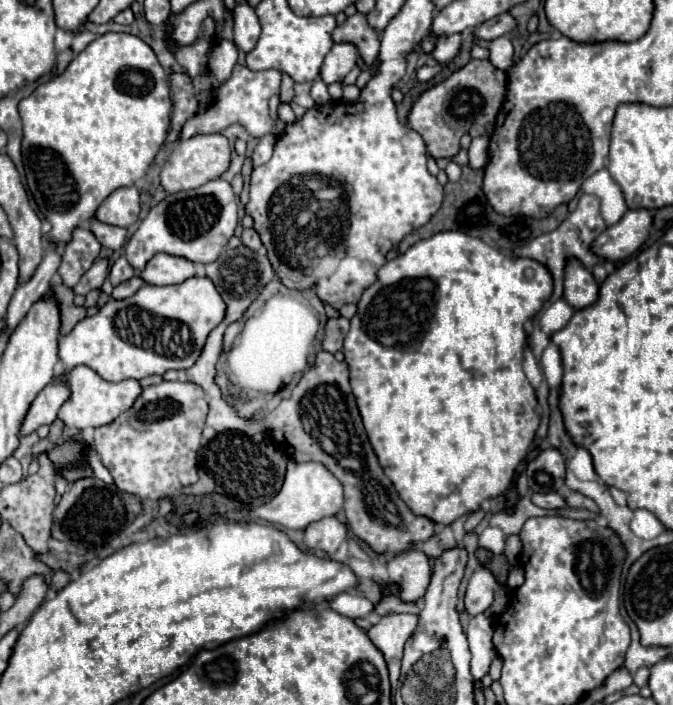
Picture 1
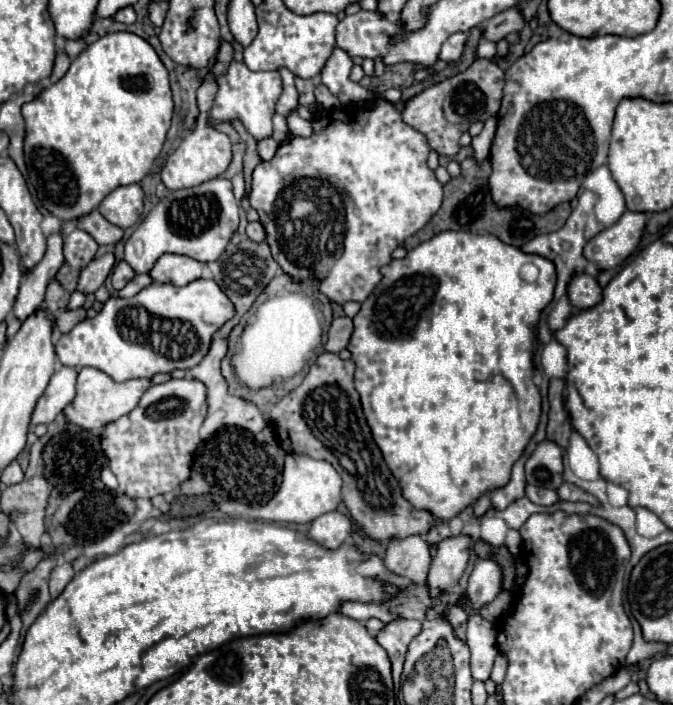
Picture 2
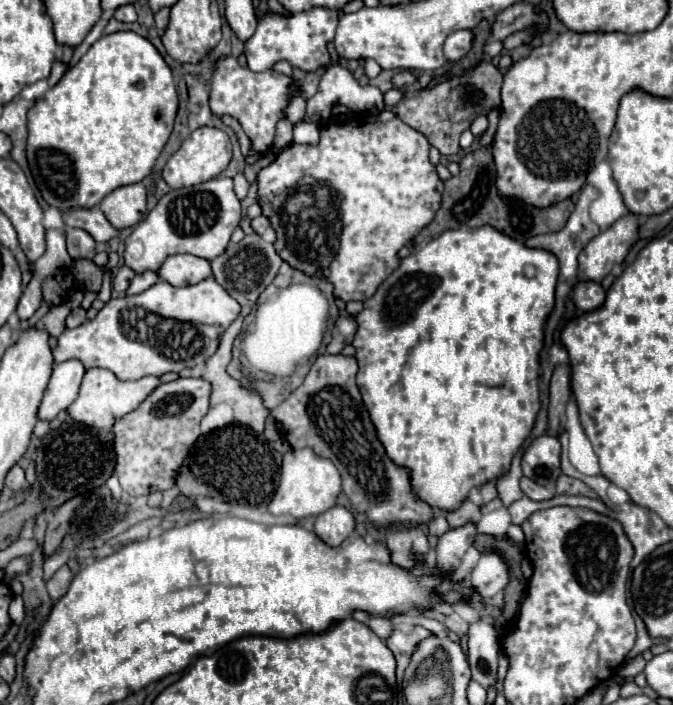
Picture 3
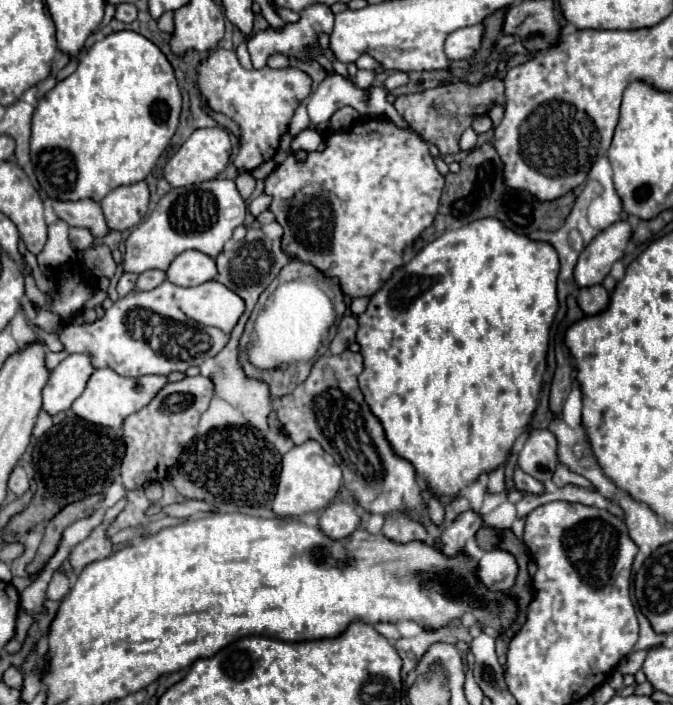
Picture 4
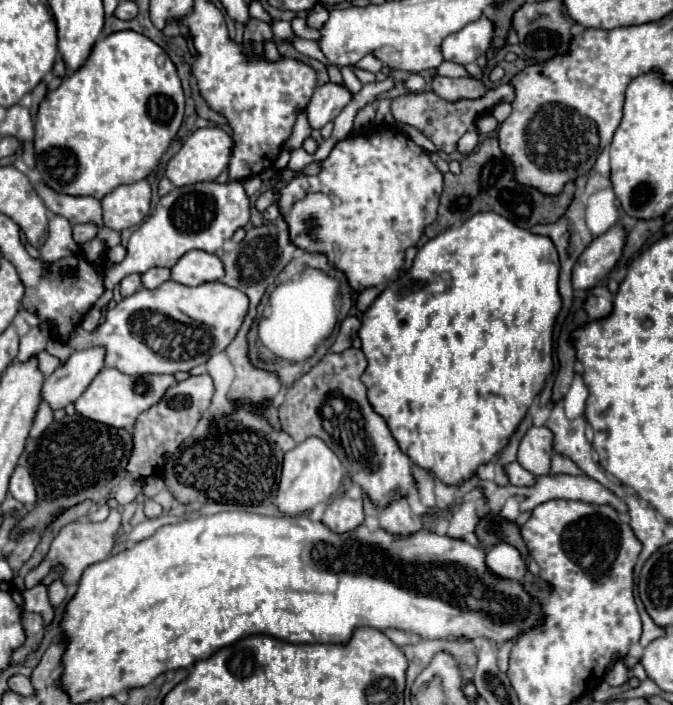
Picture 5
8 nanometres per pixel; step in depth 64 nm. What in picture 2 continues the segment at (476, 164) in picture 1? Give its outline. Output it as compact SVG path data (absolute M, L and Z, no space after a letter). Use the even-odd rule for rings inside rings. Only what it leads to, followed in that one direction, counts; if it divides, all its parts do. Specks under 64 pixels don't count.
M488 118L488 120L484 122L484 130L482 130L476 138L472 138L472 148L474 148L472 158L474 158L474 160L484 162L484 160L488 158L488 152L490 152L490 142L492 142L494 132L496 132L496 122L498 122L496 118Z

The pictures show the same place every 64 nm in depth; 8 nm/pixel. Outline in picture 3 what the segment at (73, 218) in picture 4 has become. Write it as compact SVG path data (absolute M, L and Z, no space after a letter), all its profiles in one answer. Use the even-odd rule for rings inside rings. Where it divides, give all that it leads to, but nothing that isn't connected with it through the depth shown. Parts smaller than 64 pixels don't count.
M86 208L66 210L62 216L64 216L64 222L68 226L86 230L96 242L108 242L108 240L120 236L120 232L116 228L112 228L112 224L106 220L106 216L102 214L100 208L94 208L94 210L86 210Z

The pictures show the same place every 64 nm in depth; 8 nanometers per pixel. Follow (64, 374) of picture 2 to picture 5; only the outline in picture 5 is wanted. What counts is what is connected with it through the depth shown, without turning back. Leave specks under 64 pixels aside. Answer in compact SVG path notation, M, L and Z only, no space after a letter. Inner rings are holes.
M88 348L74 352L64 364L60 364L52 376L46 378L42 388L42 400L52 410L62 410L76 402L94 376L104 368L104 350Z

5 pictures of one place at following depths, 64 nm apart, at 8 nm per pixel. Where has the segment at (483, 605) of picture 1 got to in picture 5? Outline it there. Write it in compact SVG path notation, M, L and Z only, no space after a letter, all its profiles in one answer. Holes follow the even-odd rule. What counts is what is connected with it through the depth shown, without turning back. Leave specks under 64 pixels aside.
M496 544L492 550L488 550L486 554L486 564L488 564L488 572L492 572L494 576L506 578L506 580L516 580L520 582L526 570L526 564L520 556L520 552L510 546L510 544Z

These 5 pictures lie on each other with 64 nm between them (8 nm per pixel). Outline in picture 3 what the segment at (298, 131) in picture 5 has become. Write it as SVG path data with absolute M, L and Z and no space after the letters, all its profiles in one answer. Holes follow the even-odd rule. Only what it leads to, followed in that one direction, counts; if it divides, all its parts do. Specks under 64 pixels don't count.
M292 88L292 96L288 100L288 106L284 108L284 116L294 124L304 118L304 112L306 112L306 100L300 94L294 94L294 88Z

